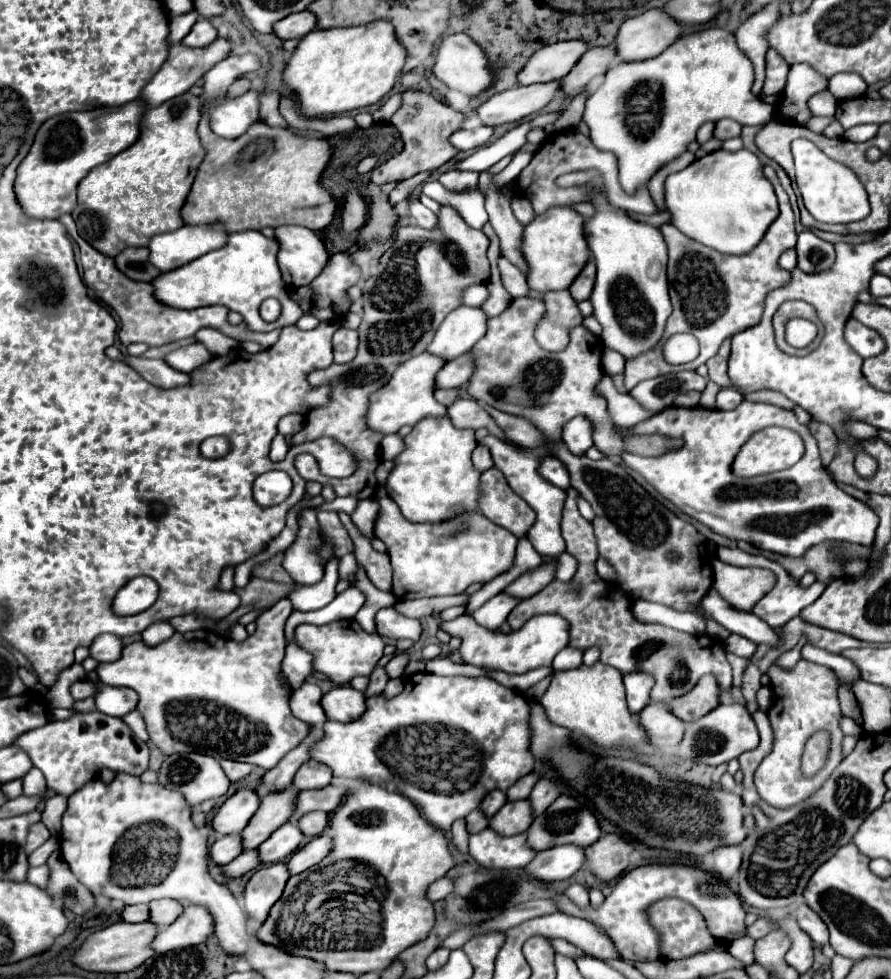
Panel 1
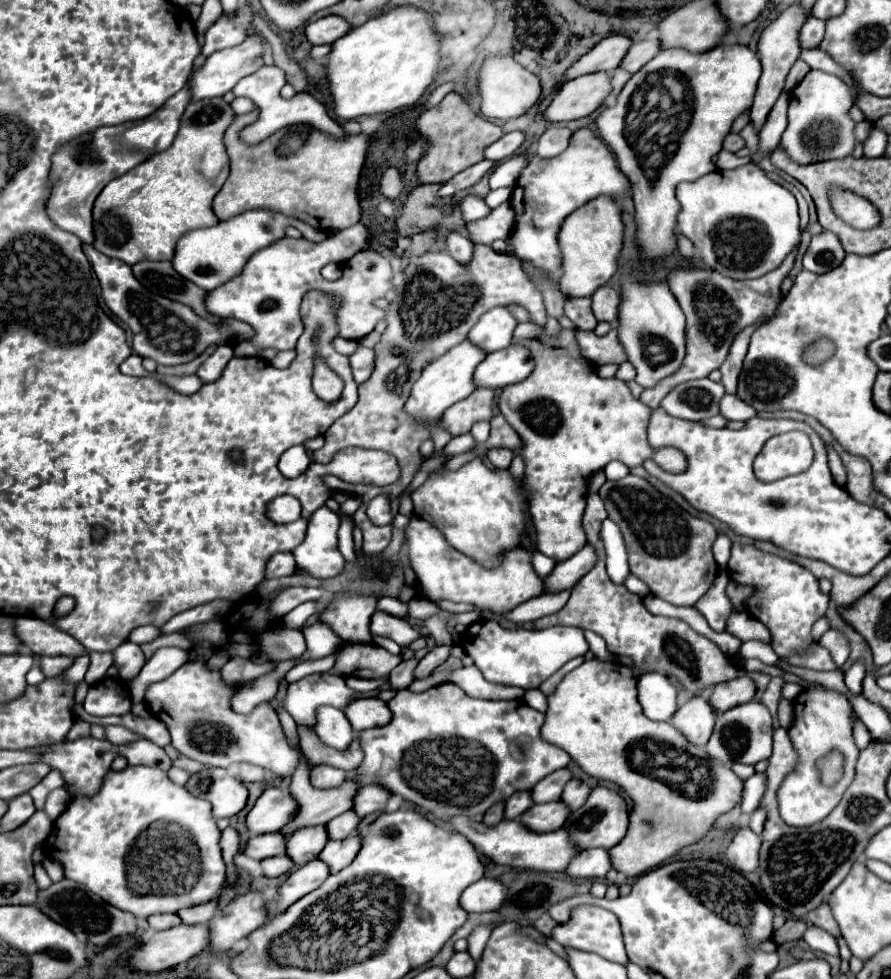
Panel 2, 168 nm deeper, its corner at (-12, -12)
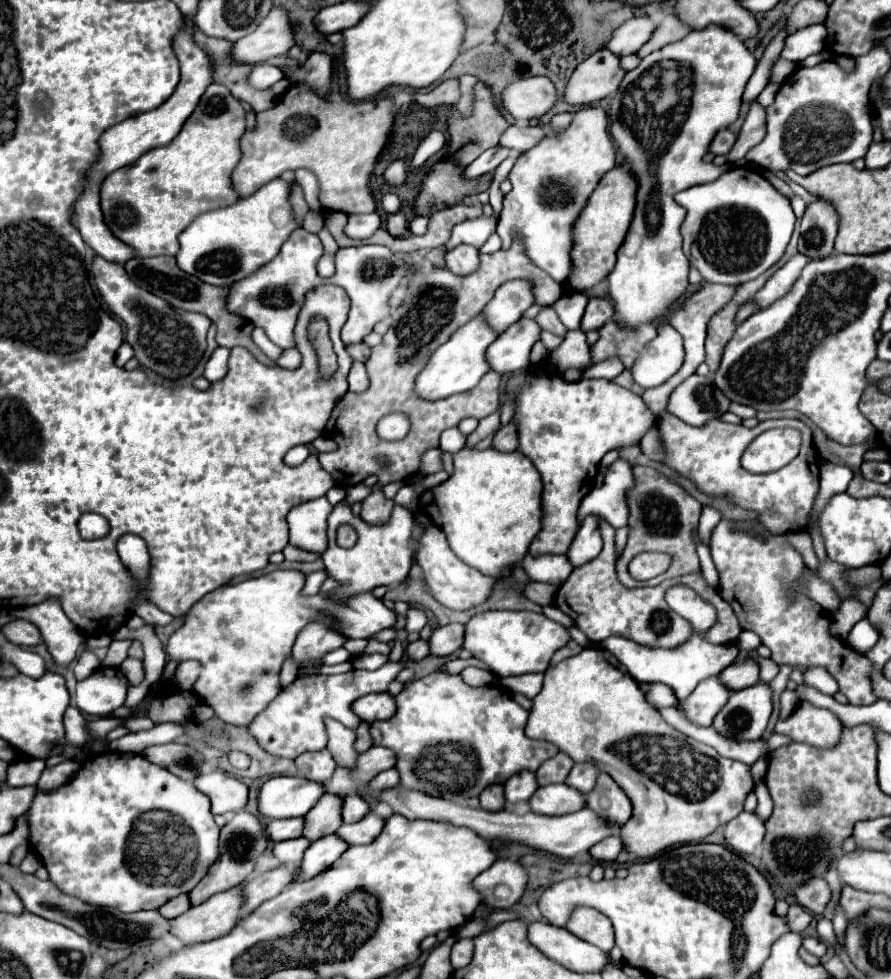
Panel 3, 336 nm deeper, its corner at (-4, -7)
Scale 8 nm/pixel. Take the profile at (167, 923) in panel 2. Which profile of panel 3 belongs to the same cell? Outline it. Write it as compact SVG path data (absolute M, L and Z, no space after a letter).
M180 895L180 897L176 897L176 899L172 899L172 901L168 901L164 907L160 907L158 911L160 911L160 915L164 915L166 919L174 919L174 917L178 917L178 915L182 915L184 911L188 911L190 909L190 903L188 903L188 895Z

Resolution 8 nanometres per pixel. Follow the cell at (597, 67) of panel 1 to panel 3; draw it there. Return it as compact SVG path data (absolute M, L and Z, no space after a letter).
M666 15L664 21L652 33L652 39L648 39L648 43L644 43L644 47L636 53L636 57L644 59L652 51L656 51L656 49L660 49L660 47L664 47L668 43L674 43L678 39L684 39L688 33L690 33L690 29L684 23L680 23L674 15Z

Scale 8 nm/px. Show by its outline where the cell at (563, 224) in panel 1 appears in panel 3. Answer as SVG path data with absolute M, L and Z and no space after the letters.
M622 167L608 171L600 179L596 191L592 191L592 195L586 203L586 209L578 215L576 225L572 225L572 241L574 241L572 251L570 251L572 271L566 279L570 289L574 289L574 291L592 289L616 265L616 251L626 237L628 225L630 225L632 213L634 213L634 203L636 203L634 193L636 193L636 181Z

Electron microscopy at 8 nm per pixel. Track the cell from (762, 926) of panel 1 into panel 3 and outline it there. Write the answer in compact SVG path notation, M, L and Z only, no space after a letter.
M790 905L788 913L786 913L786 925L790 931L800 933L808 927L810 921L812 921L812 915L808 911L804 911L800 905Z

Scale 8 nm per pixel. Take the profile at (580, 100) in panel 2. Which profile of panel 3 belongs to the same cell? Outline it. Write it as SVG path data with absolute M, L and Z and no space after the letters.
M606 49L584 59L572 73L564 89L564 101L570 105L590 105L614 93L624 77L618 57Z

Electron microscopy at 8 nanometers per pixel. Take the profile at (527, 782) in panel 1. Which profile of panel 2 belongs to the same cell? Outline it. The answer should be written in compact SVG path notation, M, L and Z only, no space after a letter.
M562 768L562 770L548 774L532 790L532 800L534 802L554 802L554 800L558 800L570 778L572 778L572 772L568 768Z

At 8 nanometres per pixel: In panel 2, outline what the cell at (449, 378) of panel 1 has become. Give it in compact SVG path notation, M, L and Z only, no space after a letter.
M512 342L504 350L496 350L478 364L474 382L484 388L504 388L512 382L524 380L534 370L530 350L518 342Z

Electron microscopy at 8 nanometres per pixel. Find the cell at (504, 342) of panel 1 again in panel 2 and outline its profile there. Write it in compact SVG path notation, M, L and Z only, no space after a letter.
M562 330L558 338L542 336L540 340L524 340L522 344L530 348L532 358L536 360L536 368L526 380L506 386L498 400L500 412L524 442L524 448L517 454L526 462L524 484L530 492L530 514L536 528L536 550L554 558L556 562L568 560L586 546L582 514L586 508L588 482L594 472L602 470L612 460L620 460L634 468L640 466L646 458L653 459L668 472L682 472L686 468L686 458L680 450L672 447L652 450L646 438L646 426L652 410L630 394L626 382L600 378L594 368L580 356L574 334L574 330Z

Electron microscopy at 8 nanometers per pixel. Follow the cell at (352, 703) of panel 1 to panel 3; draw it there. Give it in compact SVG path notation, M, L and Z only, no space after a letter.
M370 693L366 697L360 697L352 703L352 711L366 723L388 719L396 711L394 697L388 693Z

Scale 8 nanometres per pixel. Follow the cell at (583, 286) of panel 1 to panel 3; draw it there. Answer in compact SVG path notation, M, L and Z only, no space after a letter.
M592 297L588 301L586 313L582 317L582 331L590 331L590 329L600 329L608 319L612 319L614 315L614 307L608 299L604 297Z

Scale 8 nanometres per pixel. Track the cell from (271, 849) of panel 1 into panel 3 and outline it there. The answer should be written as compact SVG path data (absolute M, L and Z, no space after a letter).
M322 795L320 801L308 811L304 817L304 831L302 837L310 843L316 839L322 839L324 835L330 835L342 825L340 819L342 799L336 795Z

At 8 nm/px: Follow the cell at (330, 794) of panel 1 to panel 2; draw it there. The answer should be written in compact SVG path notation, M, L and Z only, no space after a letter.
M368 784L368 786L364 786L364 788L358 792L354 810L356 810L358 816L362 816L362 818L368 816L368 814L372 814L372 812L378 812L378 810L382 812L390 796L392 796L392 792L386 790L384 786L380 786L380 784Z

